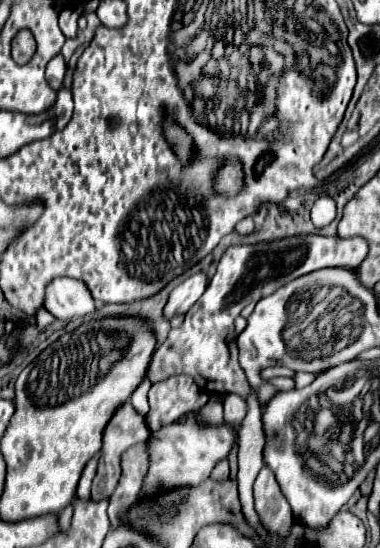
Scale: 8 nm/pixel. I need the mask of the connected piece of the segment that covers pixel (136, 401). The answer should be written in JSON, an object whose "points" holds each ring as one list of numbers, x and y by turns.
{"points":[[148,378,134,390,134,394,130,396,130,404,132,404,132,408,134,410,138,410,138,414,142,414,142,416,146,416,148,414,148,390,150,390,150,382,148,382]]}

